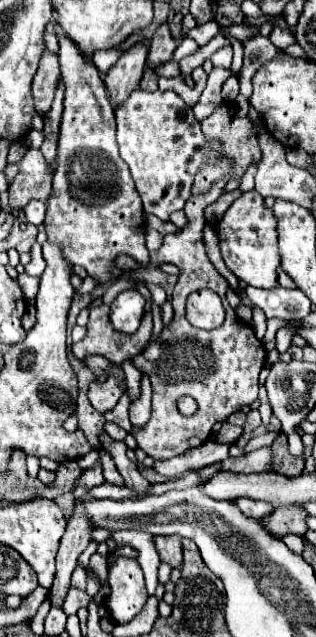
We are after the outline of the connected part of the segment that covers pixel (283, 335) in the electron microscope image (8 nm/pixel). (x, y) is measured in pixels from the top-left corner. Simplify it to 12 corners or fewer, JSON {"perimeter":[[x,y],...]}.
{"perimeter":[[287,326],[277,332],[277,352],[287,352],[295,328]]}

